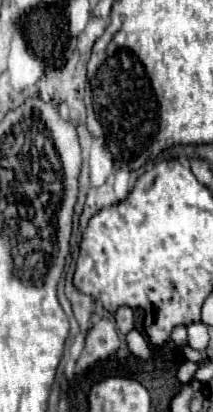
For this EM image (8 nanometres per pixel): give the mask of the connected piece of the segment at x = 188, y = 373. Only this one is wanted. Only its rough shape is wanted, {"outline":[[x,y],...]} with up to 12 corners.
{"outline":[[185,361],[177,371],[181,383],[193,379],[197,365],[193,361]]}

